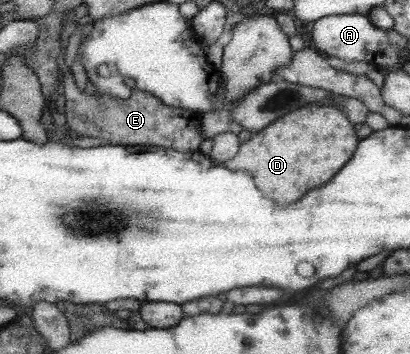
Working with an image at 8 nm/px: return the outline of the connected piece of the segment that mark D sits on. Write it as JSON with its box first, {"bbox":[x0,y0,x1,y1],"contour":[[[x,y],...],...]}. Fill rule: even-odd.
{"bbox":[222,105,356,203],"contour":[[[306,105],[298,111],[292,111],[288,115],[282,115],[282,119],[276,119],[266,127],[266,131],[260,130],[258,135],[242,142],[237,154],[228,162],[223,162],[222,167],[230,171],[250,171],[254,179],[258,179],[258,187],[266,191],[266,195],[274,195],[274,199],[282,199],[286,203],[300,199],[306,191],[324,185],[350,157],[356,147],[356,135],[348,119],[342,115],[342,111],[328,107],[328,105]]]}

